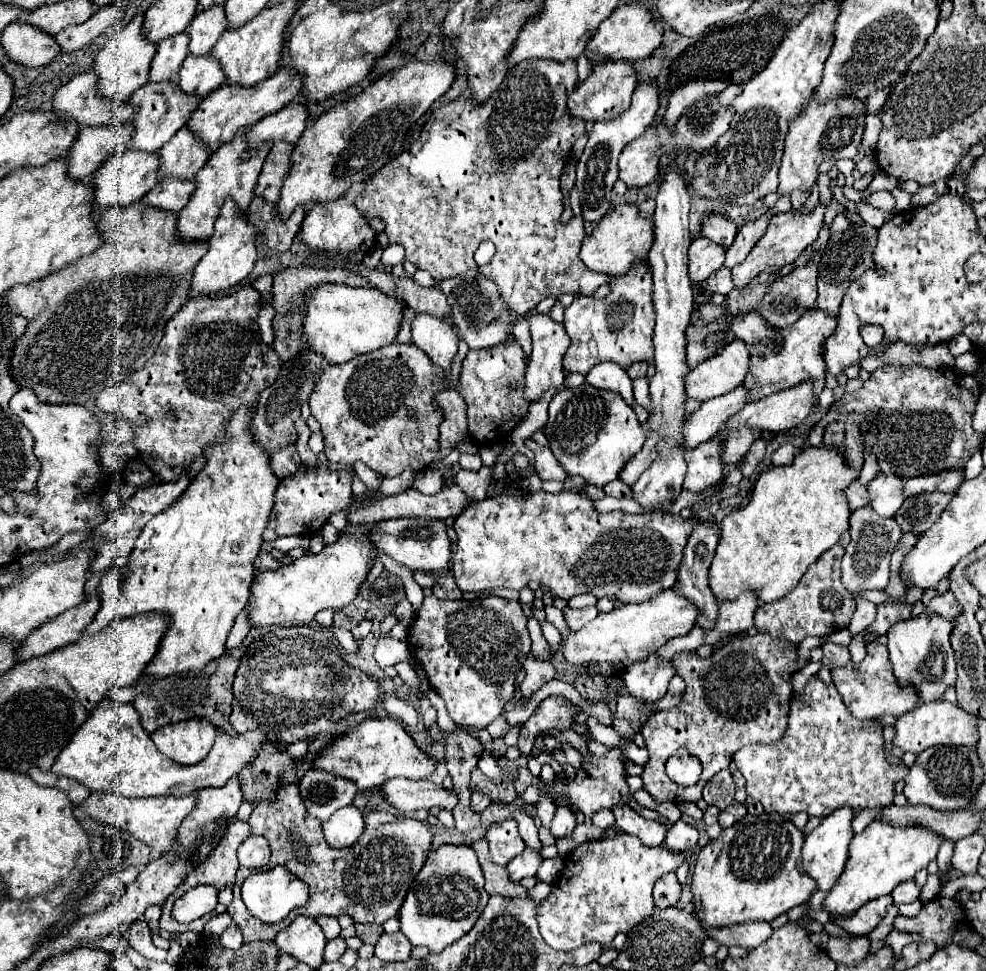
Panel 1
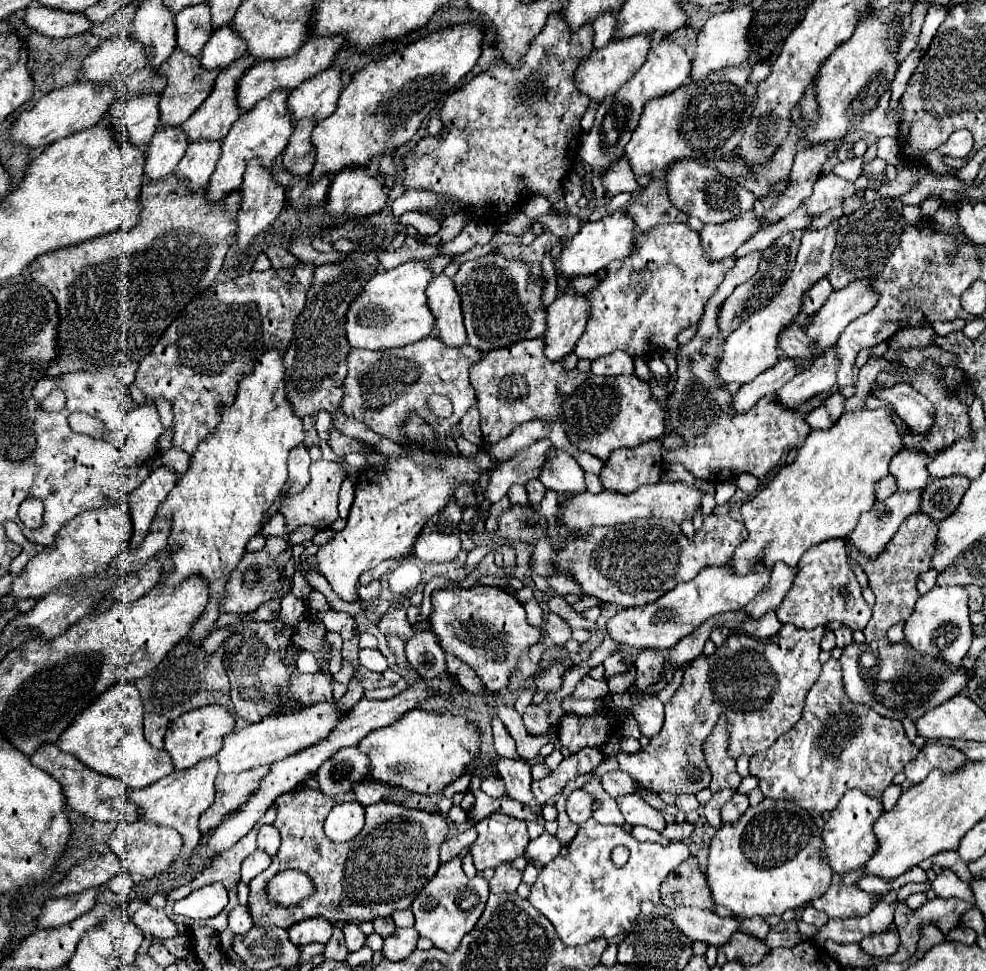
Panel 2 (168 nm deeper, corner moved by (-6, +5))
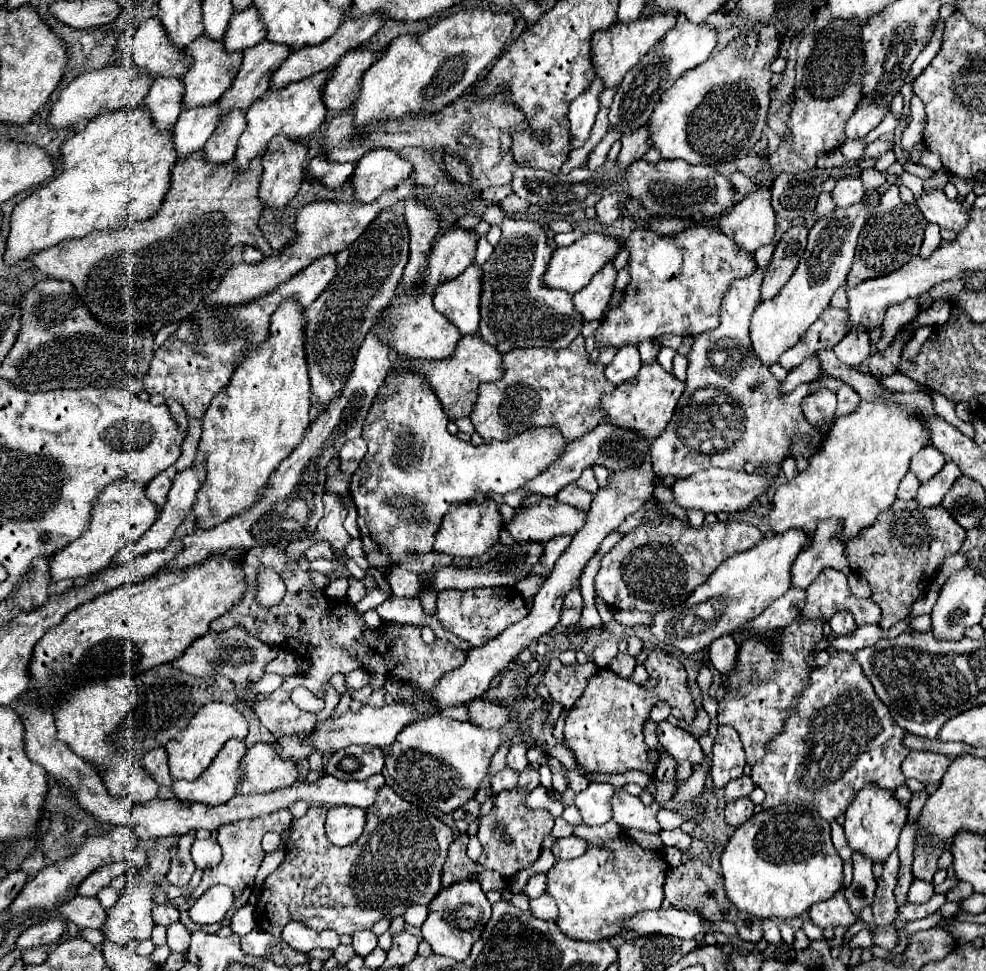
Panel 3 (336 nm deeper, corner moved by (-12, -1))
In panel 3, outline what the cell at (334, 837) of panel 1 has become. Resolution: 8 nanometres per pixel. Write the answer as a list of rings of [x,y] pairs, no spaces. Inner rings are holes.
[[[333,806],[327,810],[327,838],[335,846],[347,846],[357,840],[365,828],[365,810],[355,806]]]

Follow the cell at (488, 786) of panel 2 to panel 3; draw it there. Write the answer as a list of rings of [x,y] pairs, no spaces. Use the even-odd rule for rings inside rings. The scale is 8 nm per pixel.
[[[505,766],[505,768],[499,770],[499,772],[493,776],[493,780],[491,780],[491,784],[493,784],[493,794],[497,794],[497,792],[501,792],[501,790],[511,790],[511,788],[515,788],[517,780],[519,780],[519,774],[517,774],[517,772],[511,772],[511,768]]]

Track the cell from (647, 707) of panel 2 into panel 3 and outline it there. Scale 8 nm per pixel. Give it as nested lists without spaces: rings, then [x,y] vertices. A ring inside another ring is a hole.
[[[667,720],[659,724],[657,730],[659,742],[663,744],[663,748],[677,760],[687,760],[691,764],[699,764],[703,762],[703,752],[699,742],[695,740],[693,734],[689,734],[687,730],[681,730],[673,724],[669,724]]]

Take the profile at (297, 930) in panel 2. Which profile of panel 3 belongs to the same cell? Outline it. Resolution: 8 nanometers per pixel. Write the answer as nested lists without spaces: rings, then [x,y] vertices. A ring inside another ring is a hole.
[[[291,922],[283,928],[283,940],[293,948],[303,954],[309,954],[313,948],[325,948],[325,950],[335,950],[341,942],[339,936],[333,930],[311,930],[305,924]]]

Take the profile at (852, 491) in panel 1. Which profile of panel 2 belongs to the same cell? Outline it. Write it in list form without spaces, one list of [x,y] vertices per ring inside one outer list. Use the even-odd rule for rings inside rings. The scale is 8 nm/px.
[[[885,476],[883,480],[879,480],[879,482],[877,482],[877,502],[881,502],[881,500],[889,498],[893,492],[895,492],[895,484],[893,484],[893,478]]]

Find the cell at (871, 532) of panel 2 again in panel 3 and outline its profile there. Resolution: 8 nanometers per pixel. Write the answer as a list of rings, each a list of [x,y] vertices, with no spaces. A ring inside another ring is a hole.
[[[947,462],[937,476],[933,476],[931,480],[927,480],[927,484],[921,484],[915,500],[919,502],[919,506],[939,504],[939,502],[943,500],[943,496],[947,494],[947,490],[953,486],[953,482],[955,482],[959,476],[961,476],[959,466]]]

